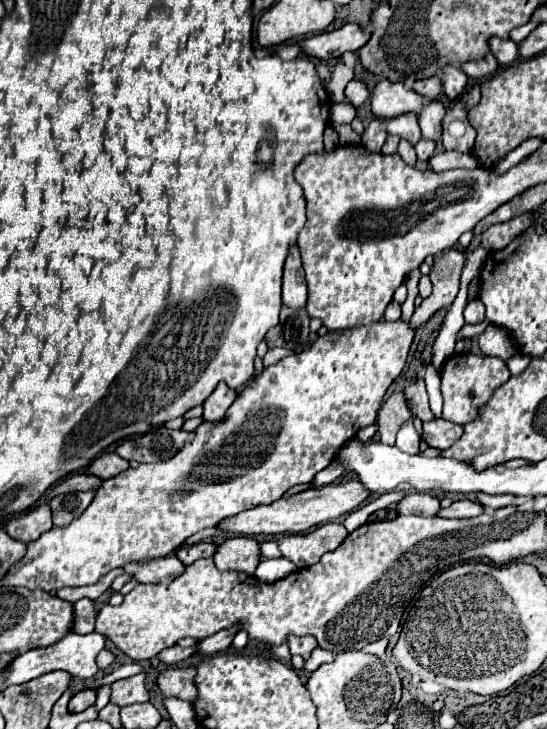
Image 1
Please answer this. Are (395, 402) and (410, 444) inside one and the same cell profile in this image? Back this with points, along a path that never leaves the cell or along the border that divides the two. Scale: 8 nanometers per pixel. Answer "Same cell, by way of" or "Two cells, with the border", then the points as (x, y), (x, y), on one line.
Two cells, with the border (395, 444), (398, 431), (407, 422), (410, 422), (412, 420)

